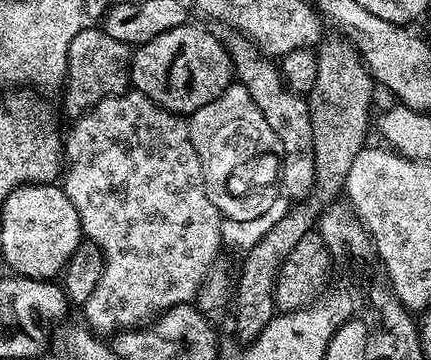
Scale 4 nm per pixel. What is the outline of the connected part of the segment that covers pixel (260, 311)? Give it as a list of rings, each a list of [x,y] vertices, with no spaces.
[[[328,37],[320,43],[314,86],[307,93],[313,129],[315,176],[310,198],[306,202],[294,203],[263,239],[250,243],[248,250],[251,251],[239,270],[239,287],[233,290],[234,337],[243,344],[257,340],[257,336],[261,336],[261,332],[265,332],[267,325],[275,319],[275,286],[279,283],[279,273],[289,252],[293,252],[302,236],[312,233],[323,210],[334,203],[332,201],[338,194],[340,197],[346,187],[347,174],[368,141],[366,138],[375,81],[358,50],[344,37],[338,37]]]

